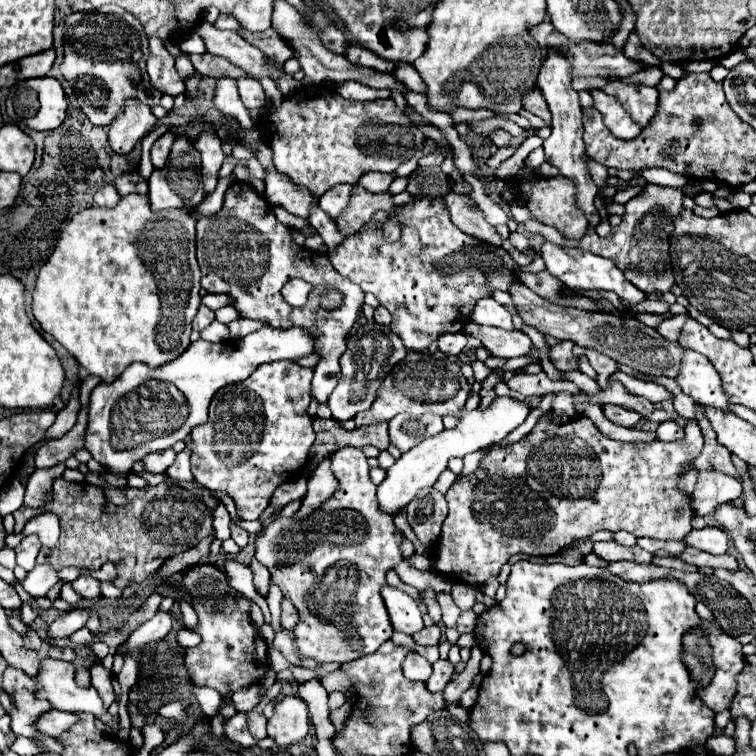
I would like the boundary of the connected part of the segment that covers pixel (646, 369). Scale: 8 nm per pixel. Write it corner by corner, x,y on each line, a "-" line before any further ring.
515,278
515,284
511,284
509,294
513,298
513,306
515,306
517,314
521,316
521,320
527,326
533,326
543,334
549,334
559,340
571,340
579,346
597,350
601,354
607,354
615,362
627,364
633,370
643,372
643,374
667,376
667,378
675,378
679,374
681,356
683,356
681,344
667,342
655,328
645,326
637,318
629,318
629,316
621,316
621,314
613,316
613,314
585,312
585,310
577,310
577,308
561,308
561,306
555,306
555,304
547,302
545,298
537,296
535,292
531,292
517,278

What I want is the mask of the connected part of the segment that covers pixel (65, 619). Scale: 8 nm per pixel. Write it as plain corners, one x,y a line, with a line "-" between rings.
71,608
67,614
63,614
59,620
55,620
51,624
51,628
47,630
47,638
53,642
63,642
73,632
83,628
87,624
89,616
91,616
89,608

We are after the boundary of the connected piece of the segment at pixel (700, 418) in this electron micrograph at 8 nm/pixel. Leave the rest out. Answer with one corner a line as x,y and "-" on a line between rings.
695,403
695,418
704,437
704,447
701,454
691,462
691,466
695,470
721,470
731,476
737,476
731,460
732,454
726,447
718,444
715,430
707,421
703,407
699,403

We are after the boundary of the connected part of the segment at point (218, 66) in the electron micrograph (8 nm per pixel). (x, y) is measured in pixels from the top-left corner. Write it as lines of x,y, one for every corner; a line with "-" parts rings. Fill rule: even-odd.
209,52
205,54
189,54
195,70
203,76
213,76
213,78
219,78
219,76
225,76
230,78
247,78
247,72
243,72
241,68
233,66
231,62
221,56
213,56

